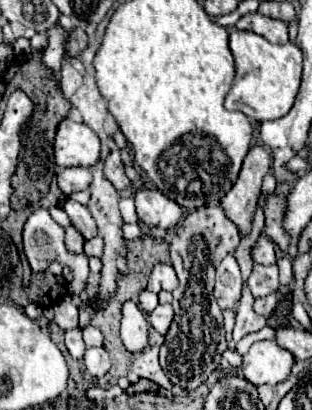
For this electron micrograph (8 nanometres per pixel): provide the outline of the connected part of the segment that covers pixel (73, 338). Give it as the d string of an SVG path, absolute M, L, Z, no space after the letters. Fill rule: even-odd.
M78 328L66 332L66 348L68 348L70 356L76 358L76 360L80 360L84 356L86 346L84 346L84 340L82 340L82 332Z

